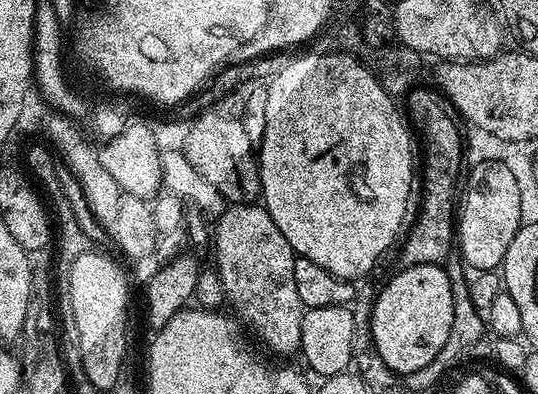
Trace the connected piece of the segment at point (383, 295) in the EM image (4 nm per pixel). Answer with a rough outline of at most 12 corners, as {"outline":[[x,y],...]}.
{"outline":[[440,264],[378,288],[371,333],[400,377],[452,342],[453,289]]}

